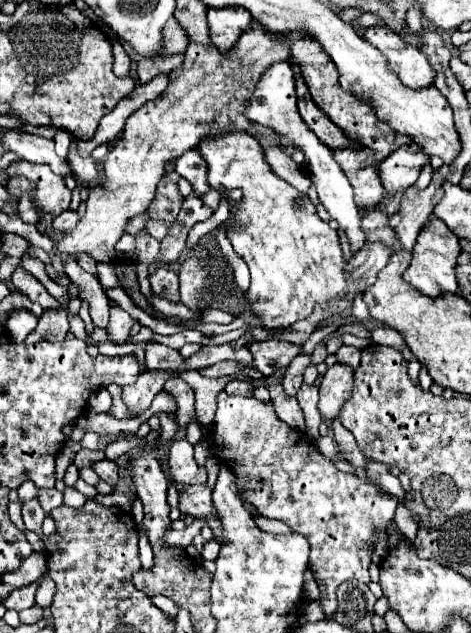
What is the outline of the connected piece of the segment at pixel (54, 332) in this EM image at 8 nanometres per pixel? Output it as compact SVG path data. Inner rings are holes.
M60 305L58 309L48 309L40 321L38 327L28 335L26 341L64 341L68 335L68 317L66 317L66 307Z

